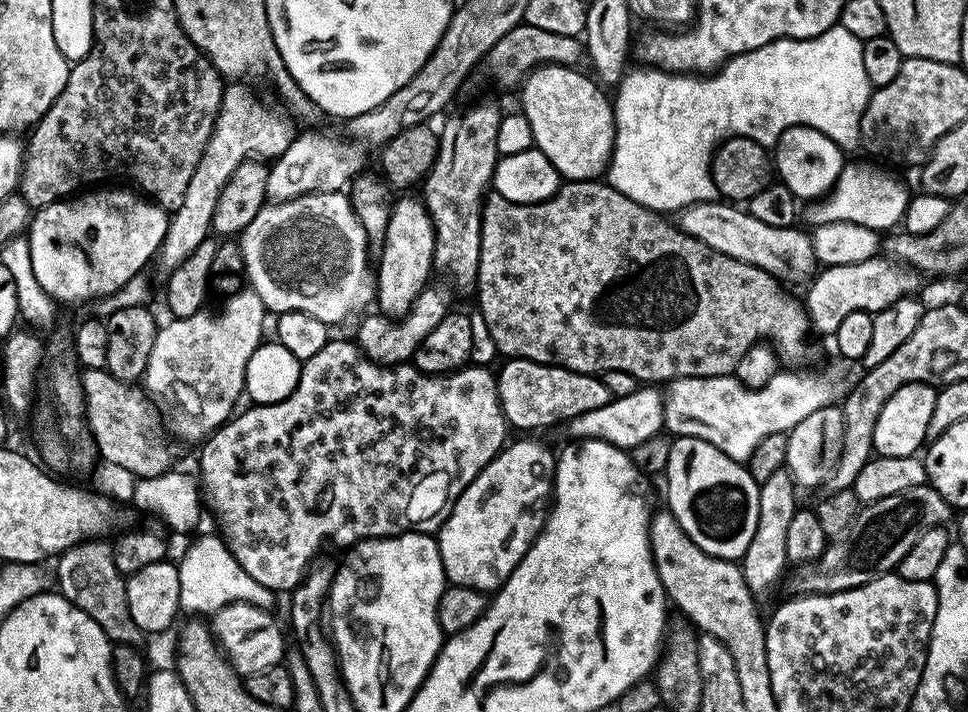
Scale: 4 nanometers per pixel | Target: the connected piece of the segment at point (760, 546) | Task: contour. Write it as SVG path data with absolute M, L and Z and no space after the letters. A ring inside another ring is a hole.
M784 470L776 472L774 478L760 485L758 524L754 526L754 536L750 538L750 546L746 546L743 560L739 561L744 582L753 594L770 591L779 582L780 575L784 576L789 567L786 558L786 526L790 526L790 518L794 518L798 511L796 495L798 489Z

